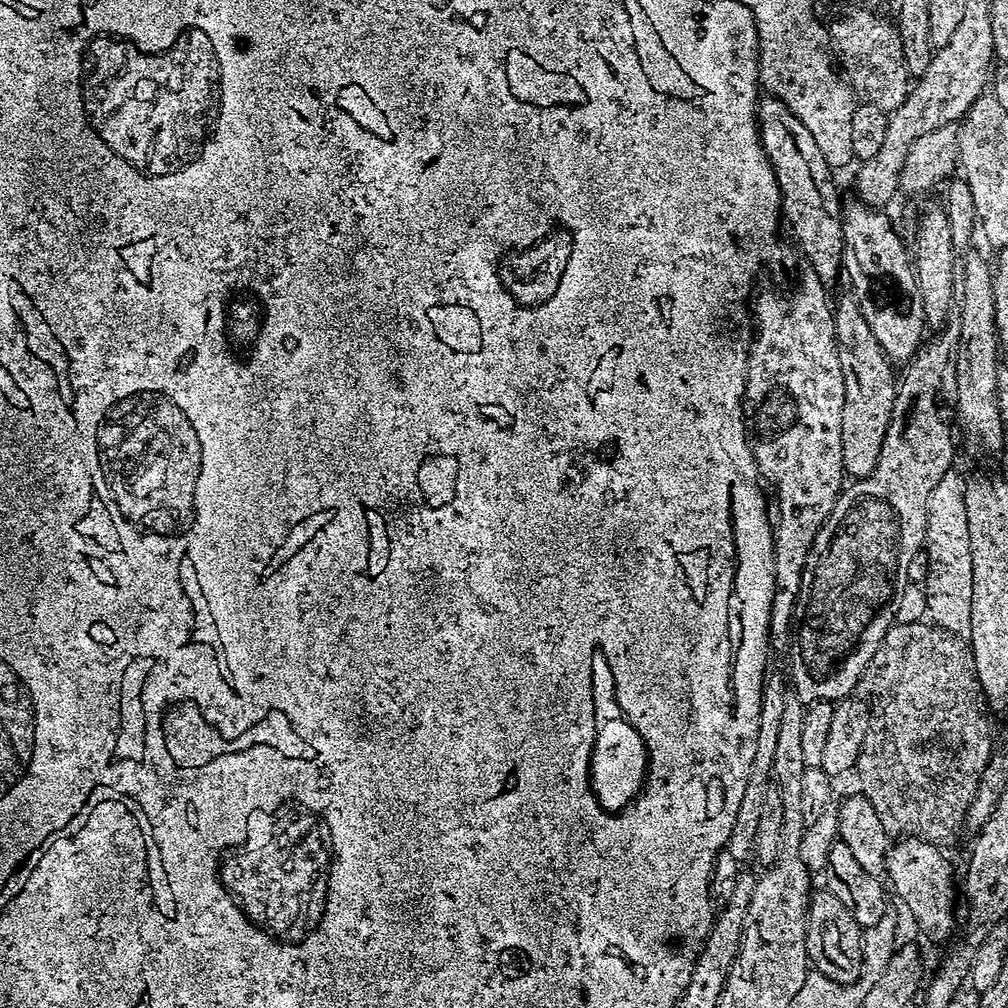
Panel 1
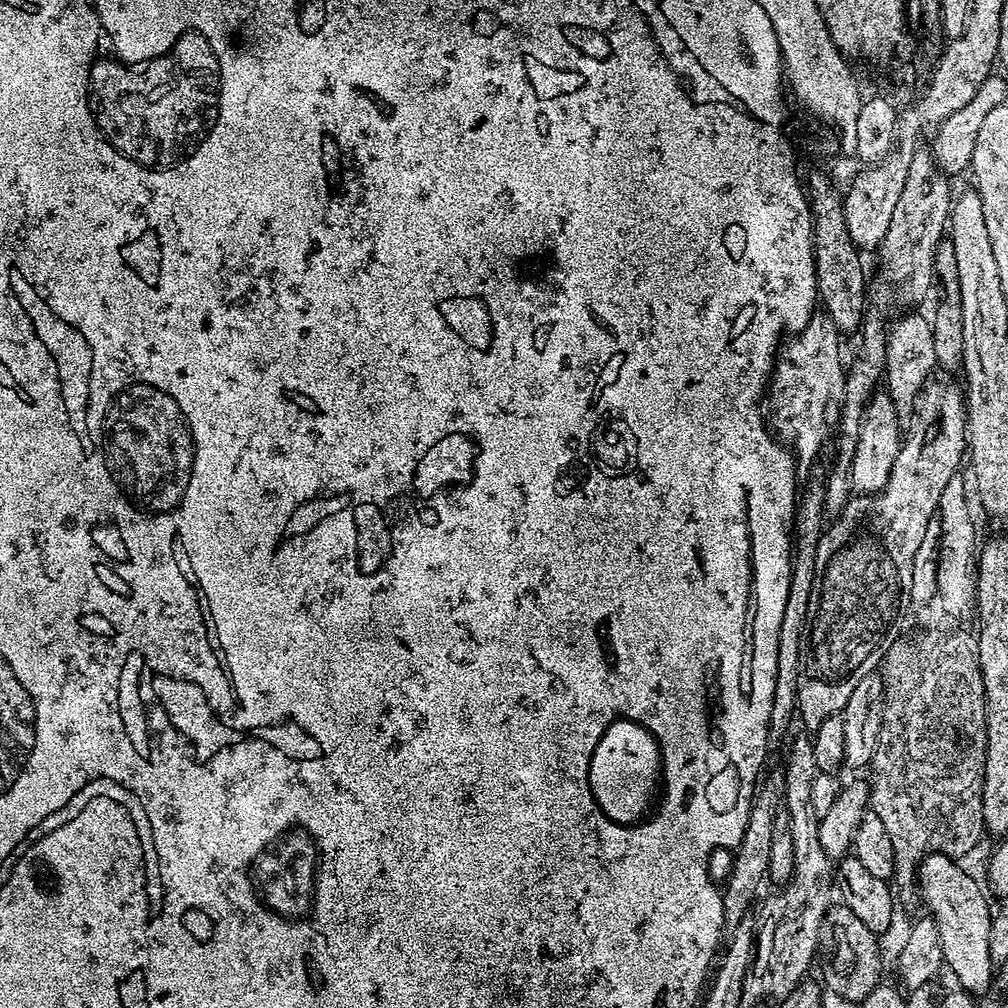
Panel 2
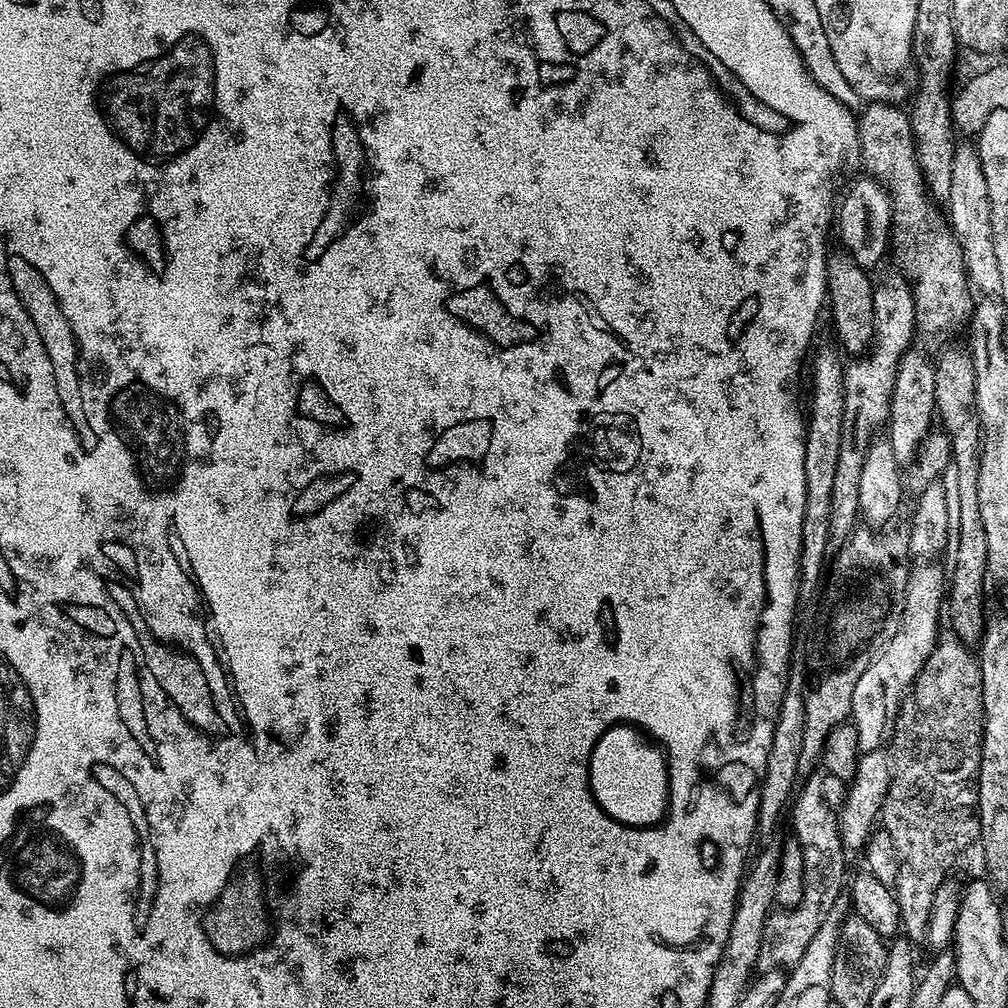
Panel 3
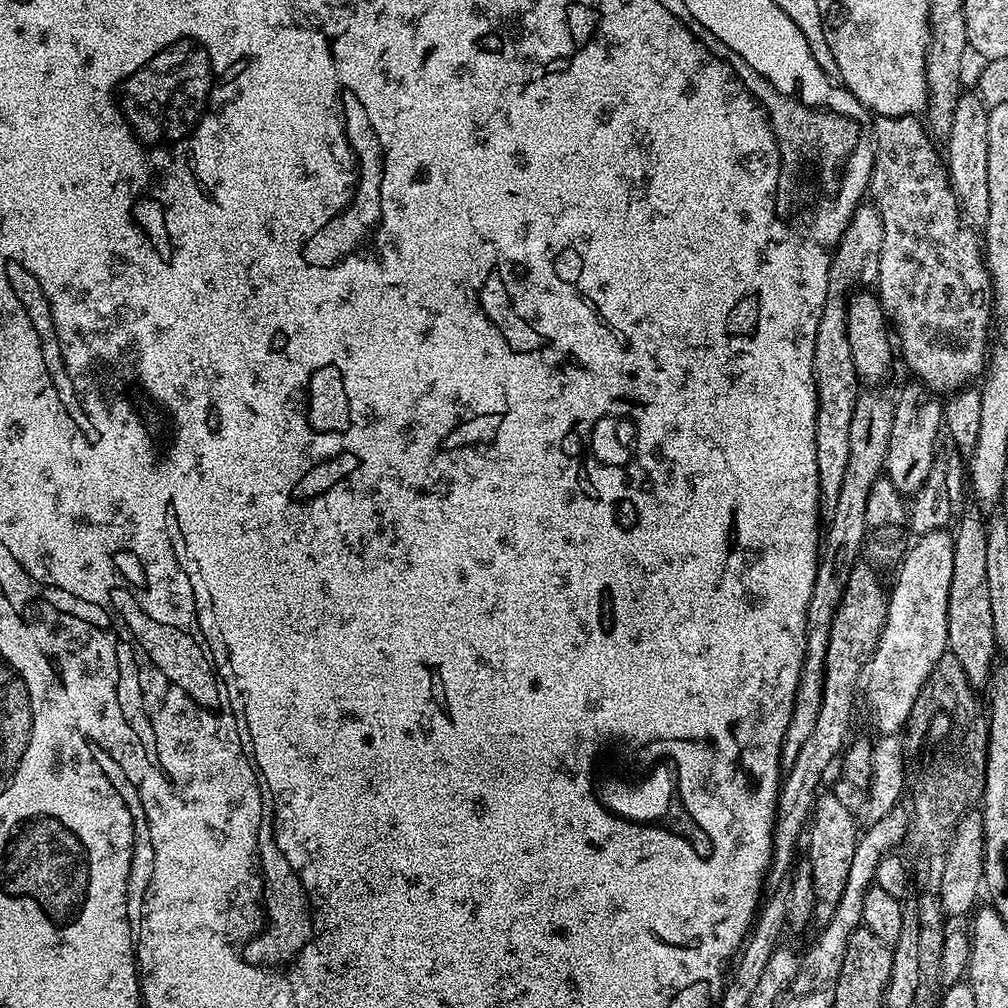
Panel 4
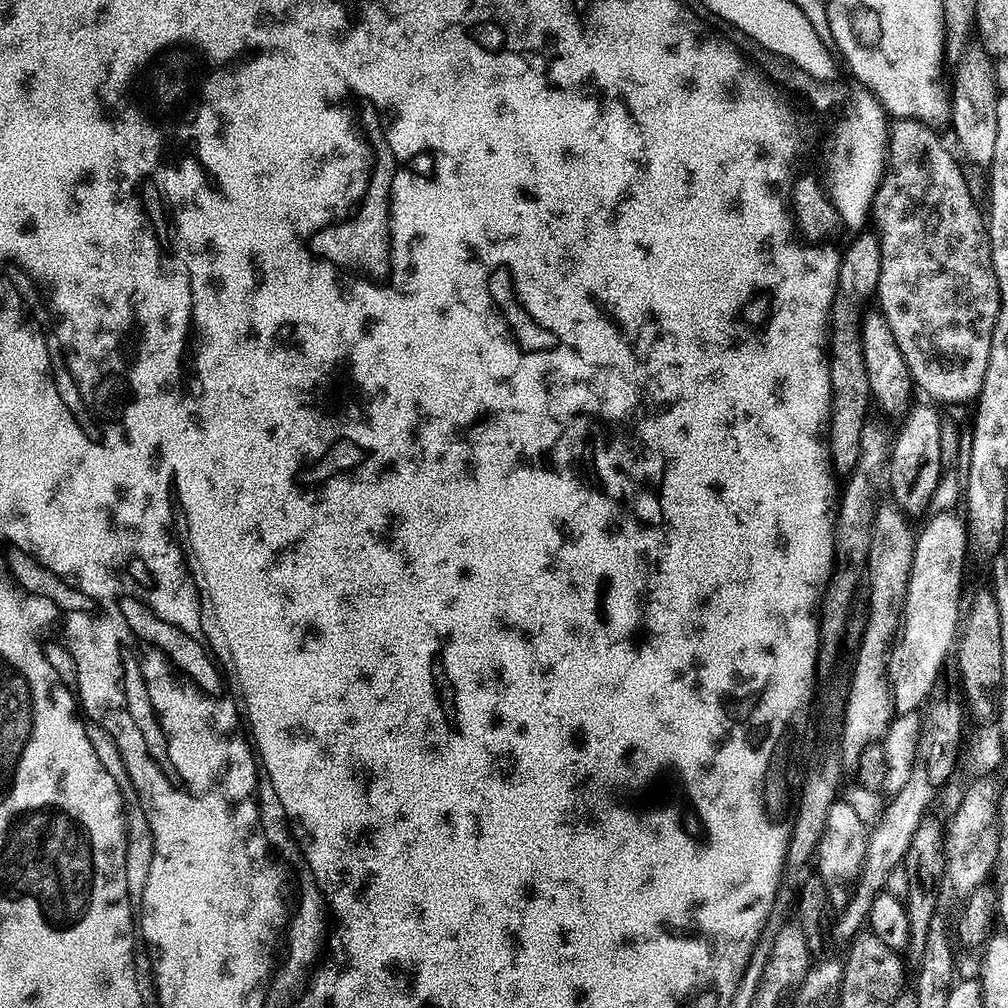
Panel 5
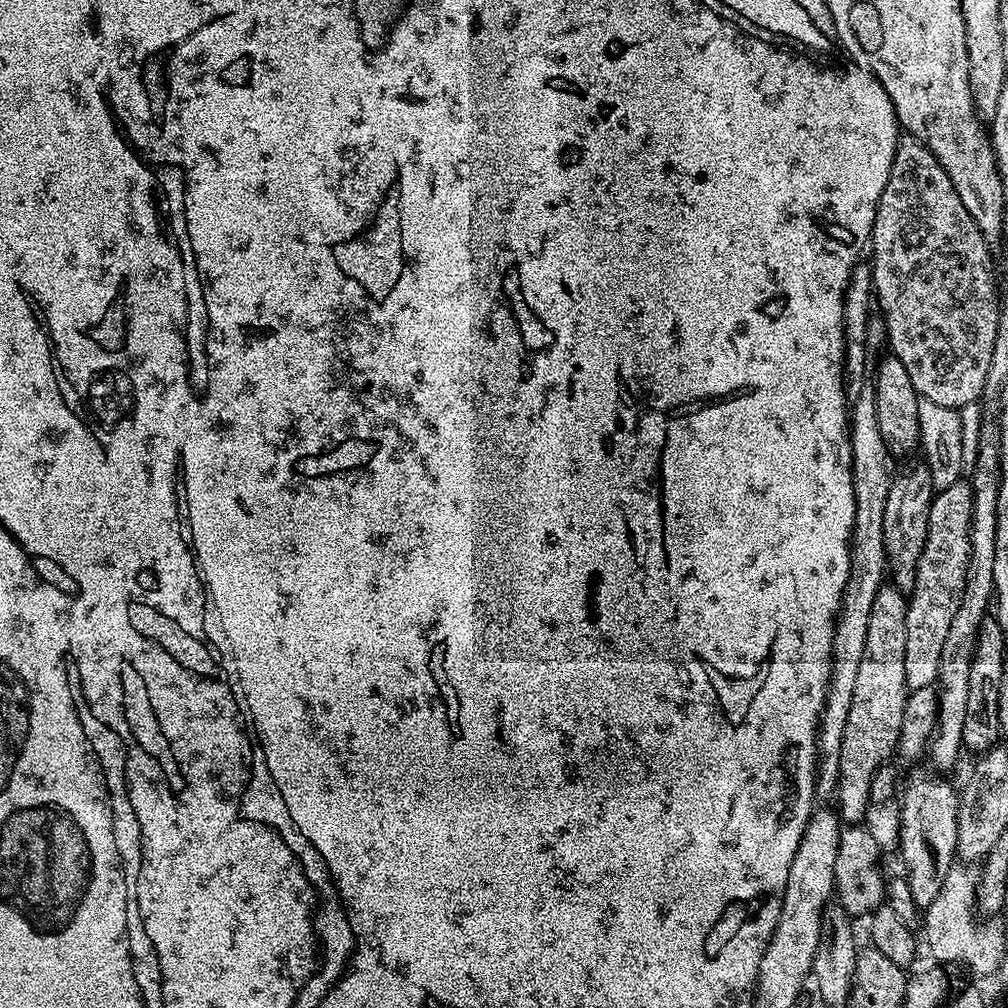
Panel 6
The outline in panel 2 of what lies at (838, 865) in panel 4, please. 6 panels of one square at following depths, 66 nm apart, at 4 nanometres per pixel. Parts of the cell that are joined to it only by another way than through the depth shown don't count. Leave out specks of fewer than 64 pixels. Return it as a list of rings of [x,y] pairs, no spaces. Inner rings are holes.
[[[807,735],[796,736],[788,748],[788,765],[783,765],[785,776],[785,792],[783,799],[790,816],[790,830],[793,832],[794,866],[792,877],[773,896],[768,896],[758,904],[760,913],[754,916],[755,952],[752,965],[745,974],[743,1003],[756,1004],[759,1000],[779,1002],[795,990],[809,975],[808,967],[816,956],[816,939],[821,939],[824,928],[824,916],[834,903],[834,862],[826,850],[822,850],[818,816],[813,812],[811,804],[811,784],[818,773],[814,762],[814,750],[811,739]]]

